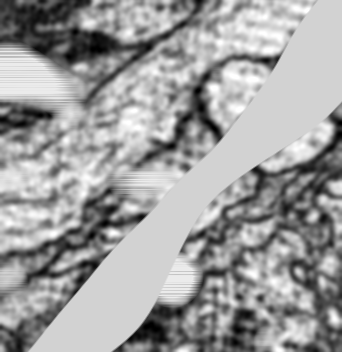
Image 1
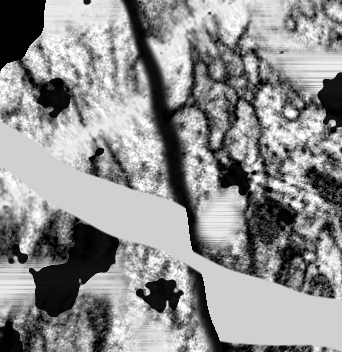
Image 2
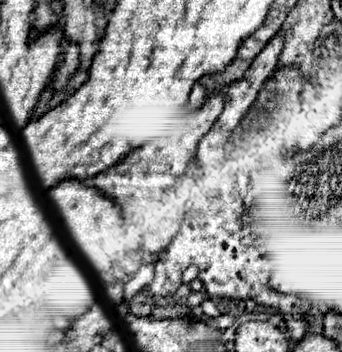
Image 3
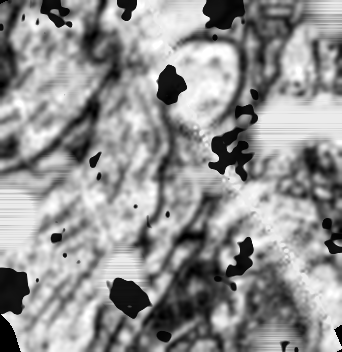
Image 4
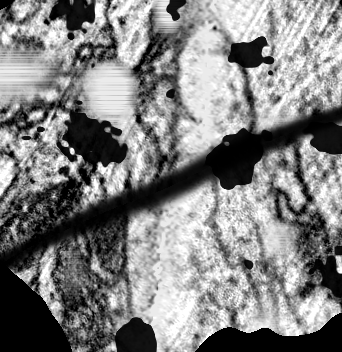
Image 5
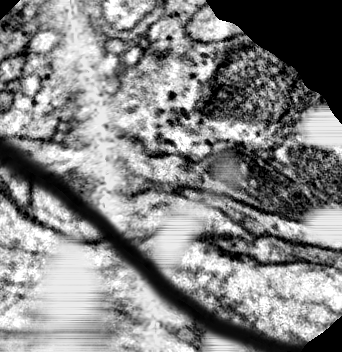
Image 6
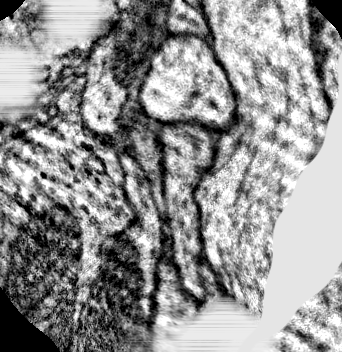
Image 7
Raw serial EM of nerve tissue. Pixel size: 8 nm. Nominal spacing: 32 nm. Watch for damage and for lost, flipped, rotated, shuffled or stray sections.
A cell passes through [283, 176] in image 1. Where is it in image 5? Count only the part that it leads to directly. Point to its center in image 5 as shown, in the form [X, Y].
[155, 113]

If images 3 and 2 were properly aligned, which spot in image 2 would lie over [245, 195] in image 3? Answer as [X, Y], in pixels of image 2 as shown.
[305, 192]

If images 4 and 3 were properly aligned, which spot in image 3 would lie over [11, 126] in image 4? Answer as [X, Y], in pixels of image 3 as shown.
[20, 30]

